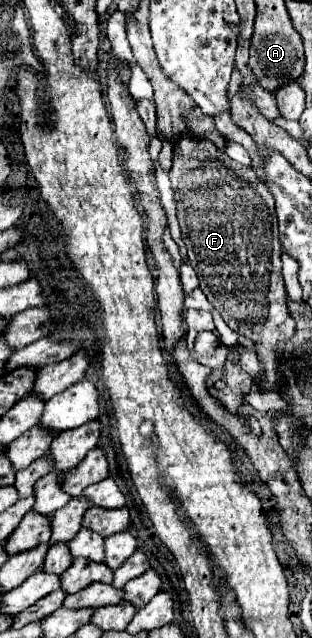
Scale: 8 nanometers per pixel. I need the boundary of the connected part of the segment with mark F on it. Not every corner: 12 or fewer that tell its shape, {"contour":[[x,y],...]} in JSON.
{"contour":[[212,142],[170,180],[208,302],[280,392],[286,306],[274,198]]}

